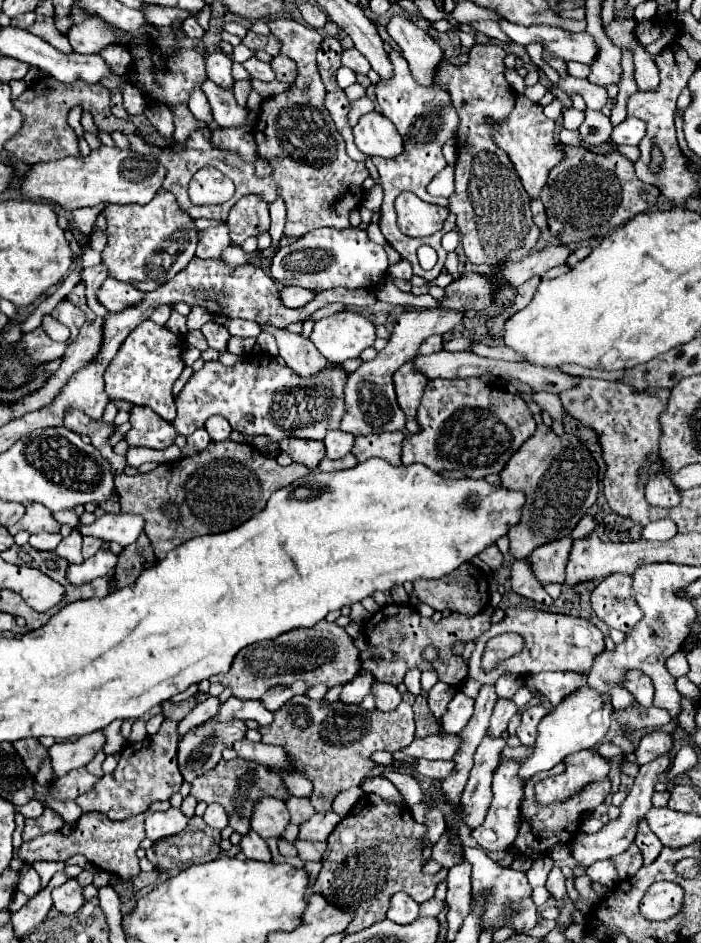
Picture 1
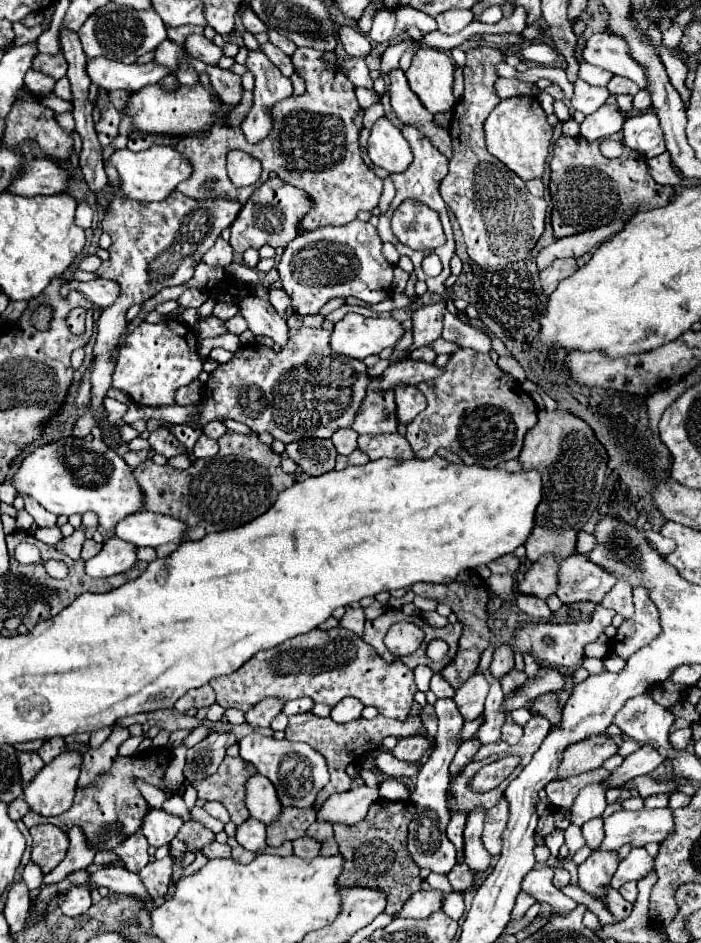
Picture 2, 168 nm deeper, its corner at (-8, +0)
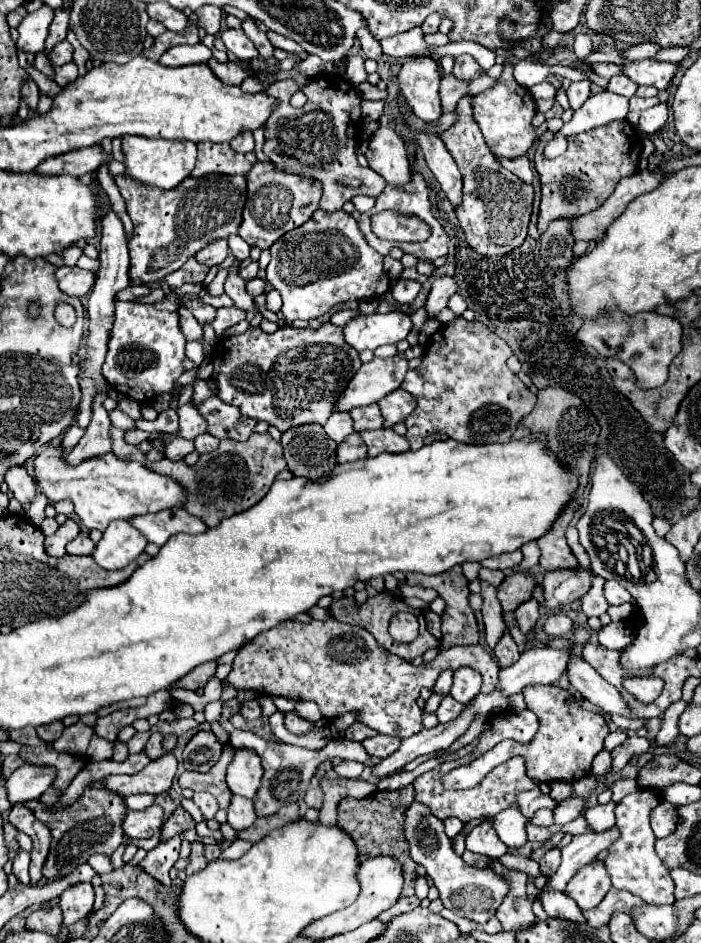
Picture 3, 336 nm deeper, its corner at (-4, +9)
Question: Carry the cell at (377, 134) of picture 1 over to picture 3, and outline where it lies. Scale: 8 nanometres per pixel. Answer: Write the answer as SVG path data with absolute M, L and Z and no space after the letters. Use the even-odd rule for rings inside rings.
M381 127L369 141L365 153L369 167L379 173L387 185L403 187L411 181L411 167L403 139L389 127Z

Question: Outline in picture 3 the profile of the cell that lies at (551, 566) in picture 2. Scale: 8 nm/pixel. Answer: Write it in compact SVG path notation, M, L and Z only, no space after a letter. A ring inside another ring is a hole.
M513 573L505 577L497 589L501 609L505 613L513 613L523 601L529 601L533 597L533 587L535 587L535 577L529 573Z

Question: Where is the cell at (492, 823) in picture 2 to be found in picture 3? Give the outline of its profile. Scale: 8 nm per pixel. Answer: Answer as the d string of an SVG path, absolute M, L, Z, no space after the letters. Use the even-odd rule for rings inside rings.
M485 819L483 825L475 827L469 837L465 839L465 847L473 853L481 853L493 859L499 859L501 855L507 853L507 847L499 841L497 833L493 833L493 827L489 823L489 819Z

